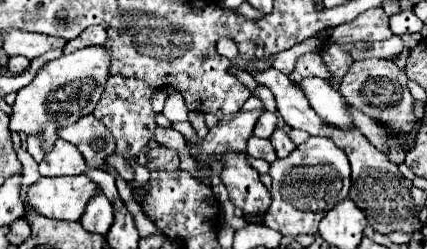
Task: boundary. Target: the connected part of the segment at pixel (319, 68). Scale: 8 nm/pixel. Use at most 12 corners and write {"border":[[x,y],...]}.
{"border":[[319,53],[297,59],[289,79],[299,87],[307,77],[329,81],[331,73]]}

